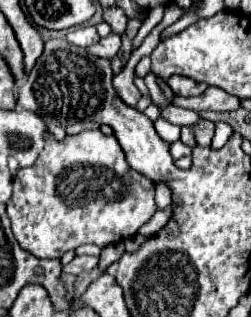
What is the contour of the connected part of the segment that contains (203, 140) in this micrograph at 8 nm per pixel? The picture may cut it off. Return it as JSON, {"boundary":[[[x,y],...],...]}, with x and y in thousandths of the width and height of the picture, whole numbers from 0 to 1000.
{"boundary":[[[801,372],[785,391],[769,391],[769,397],[745,397],[745,404],[769,416],[785,461],[833,461],[833,454],[841,454],[849,410],[857,410],[857,391],[849,391],[841,379],[817,379],[817,372]]]}

